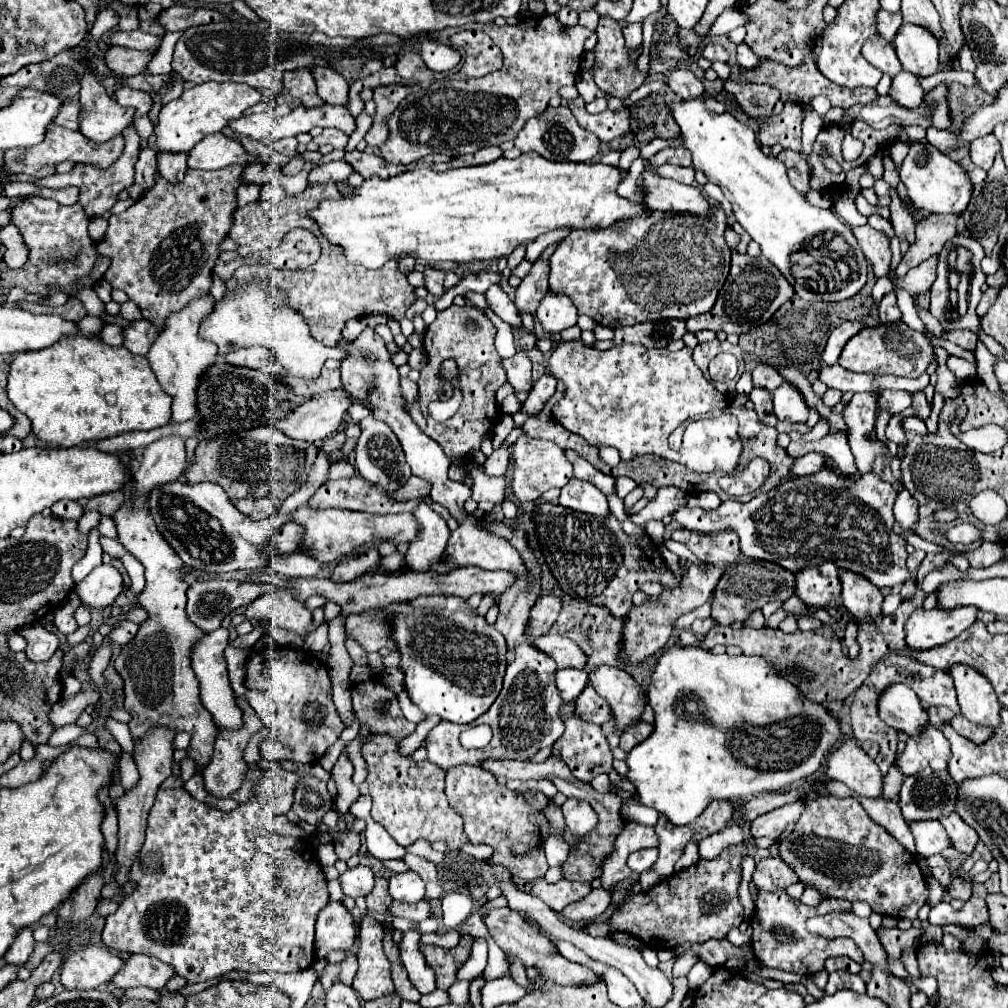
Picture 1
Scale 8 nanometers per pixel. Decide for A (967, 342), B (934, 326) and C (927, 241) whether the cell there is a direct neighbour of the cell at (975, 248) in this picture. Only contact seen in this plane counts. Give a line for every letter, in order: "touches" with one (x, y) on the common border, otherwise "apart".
A: touches (962, 329)
B: touches (937, 320)
C: touches (945, 243)

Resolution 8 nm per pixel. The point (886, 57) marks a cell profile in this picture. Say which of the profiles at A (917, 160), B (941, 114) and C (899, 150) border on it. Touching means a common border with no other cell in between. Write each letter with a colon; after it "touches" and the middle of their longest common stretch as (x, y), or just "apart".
A: apart
B: apart
C: apart

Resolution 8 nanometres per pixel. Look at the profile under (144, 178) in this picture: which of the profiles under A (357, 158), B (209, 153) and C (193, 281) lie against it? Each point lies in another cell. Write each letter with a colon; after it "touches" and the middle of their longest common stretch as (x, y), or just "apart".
A: apart
B: apart
C: touches (148, 190)

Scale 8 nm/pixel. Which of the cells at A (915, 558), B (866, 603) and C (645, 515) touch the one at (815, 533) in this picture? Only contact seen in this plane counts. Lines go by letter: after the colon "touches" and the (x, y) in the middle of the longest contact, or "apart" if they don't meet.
A: touches (907, 567)
B: touches (860, 574)
C: touches (678, 508)

